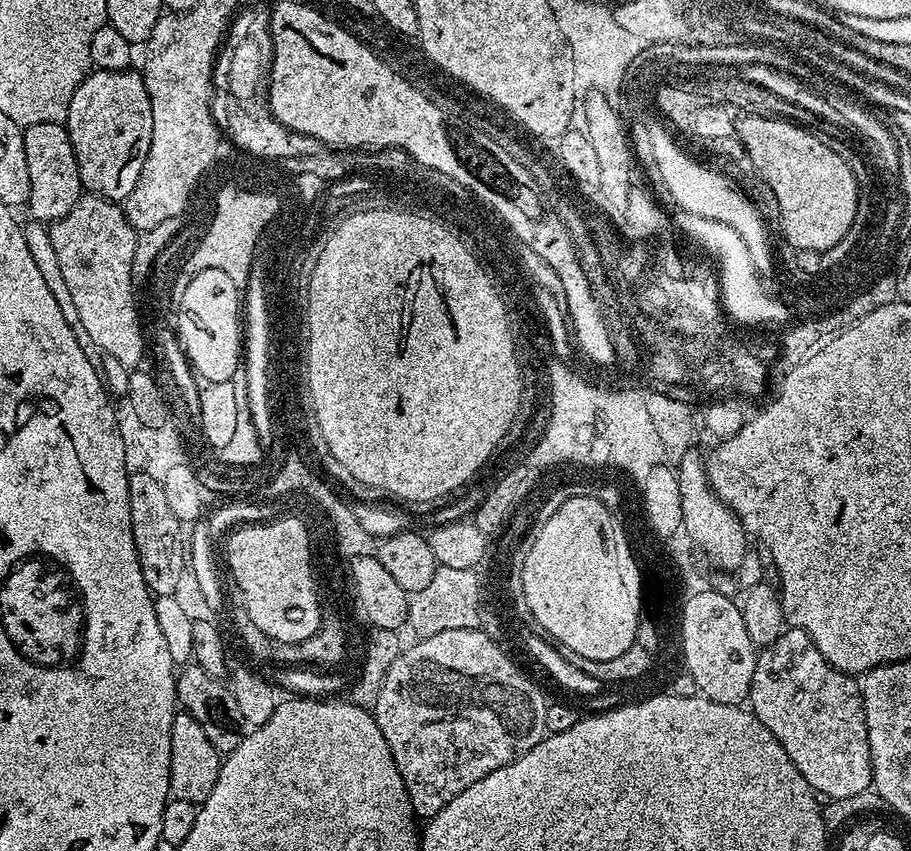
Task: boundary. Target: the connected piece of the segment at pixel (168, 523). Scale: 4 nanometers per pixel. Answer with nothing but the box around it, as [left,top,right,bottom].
[128,471,186,597]

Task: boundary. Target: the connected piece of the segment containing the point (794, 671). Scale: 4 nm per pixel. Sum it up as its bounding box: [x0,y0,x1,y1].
[746,626,872,800]

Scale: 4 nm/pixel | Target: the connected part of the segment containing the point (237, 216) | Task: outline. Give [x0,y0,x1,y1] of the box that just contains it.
[206,190,276,290]

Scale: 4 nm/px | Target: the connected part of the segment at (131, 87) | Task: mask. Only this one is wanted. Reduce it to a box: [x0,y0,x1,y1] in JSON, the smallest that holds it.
[66,70,154,202]

